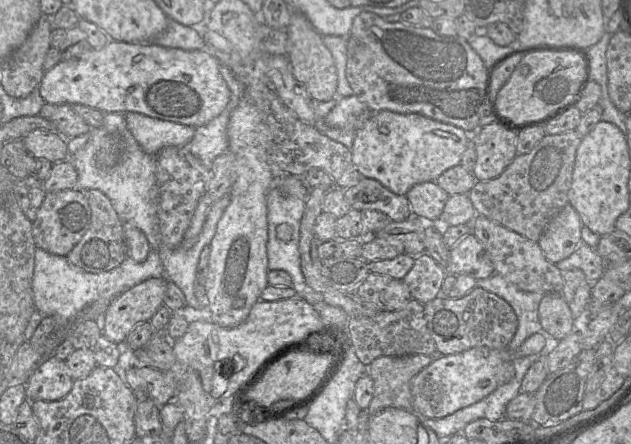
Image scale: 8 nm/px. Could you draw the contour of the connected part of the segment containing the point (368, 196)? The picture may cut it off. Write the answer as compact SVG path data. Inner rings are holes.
M363 177L355 186L342 190L352 209L377 210L395 222L403 221L413 215L405 195L391 192L377 180Z

